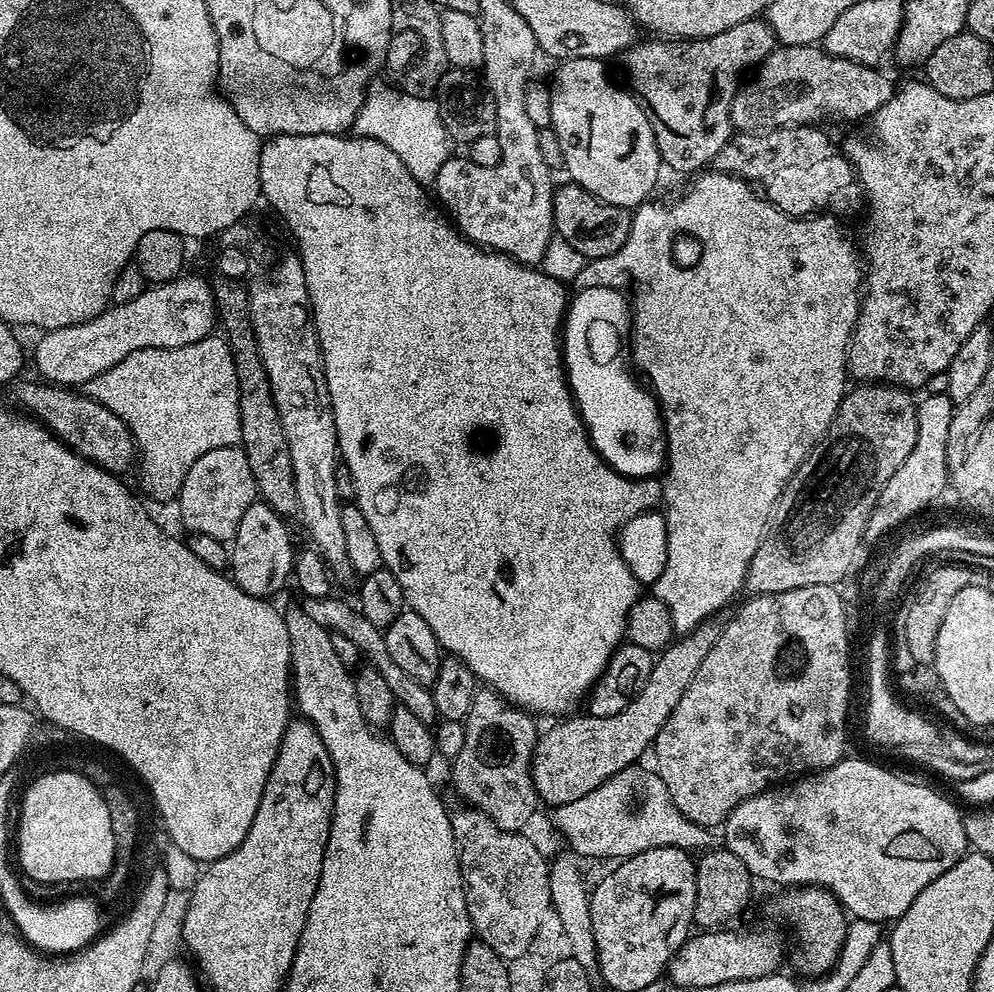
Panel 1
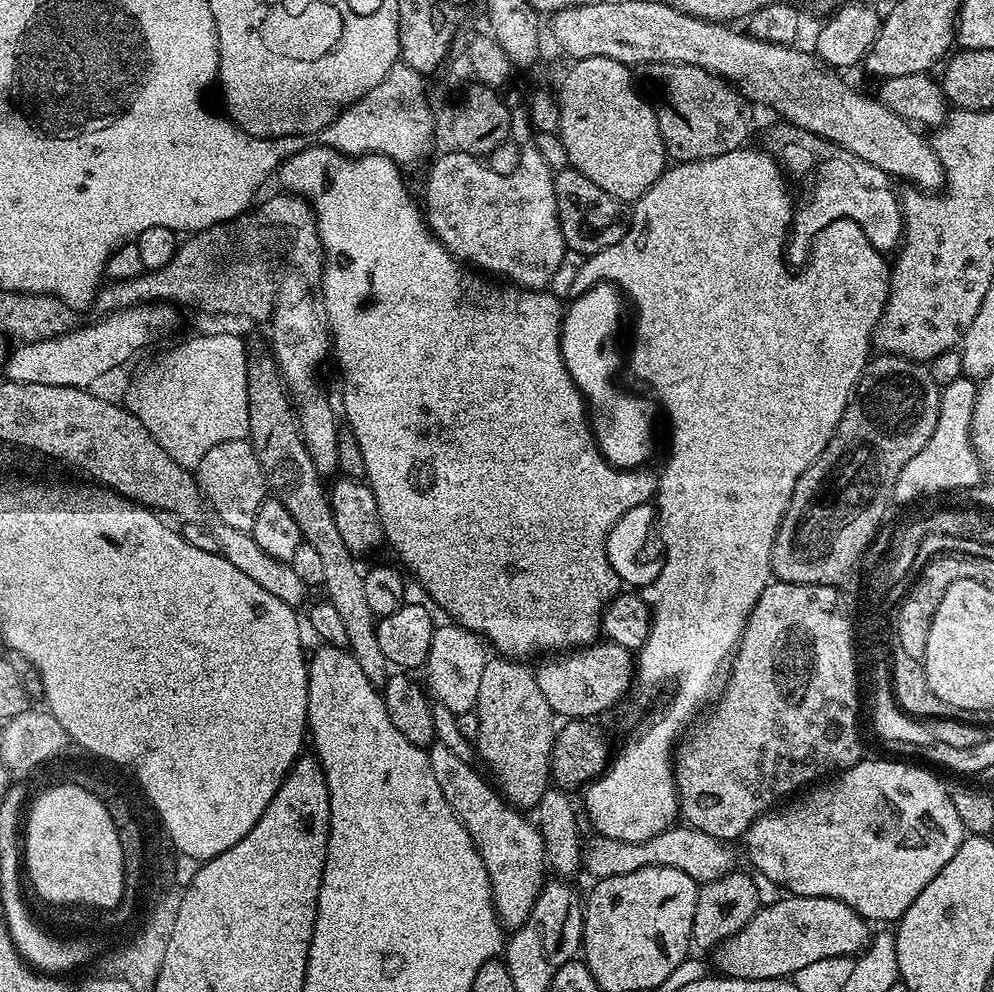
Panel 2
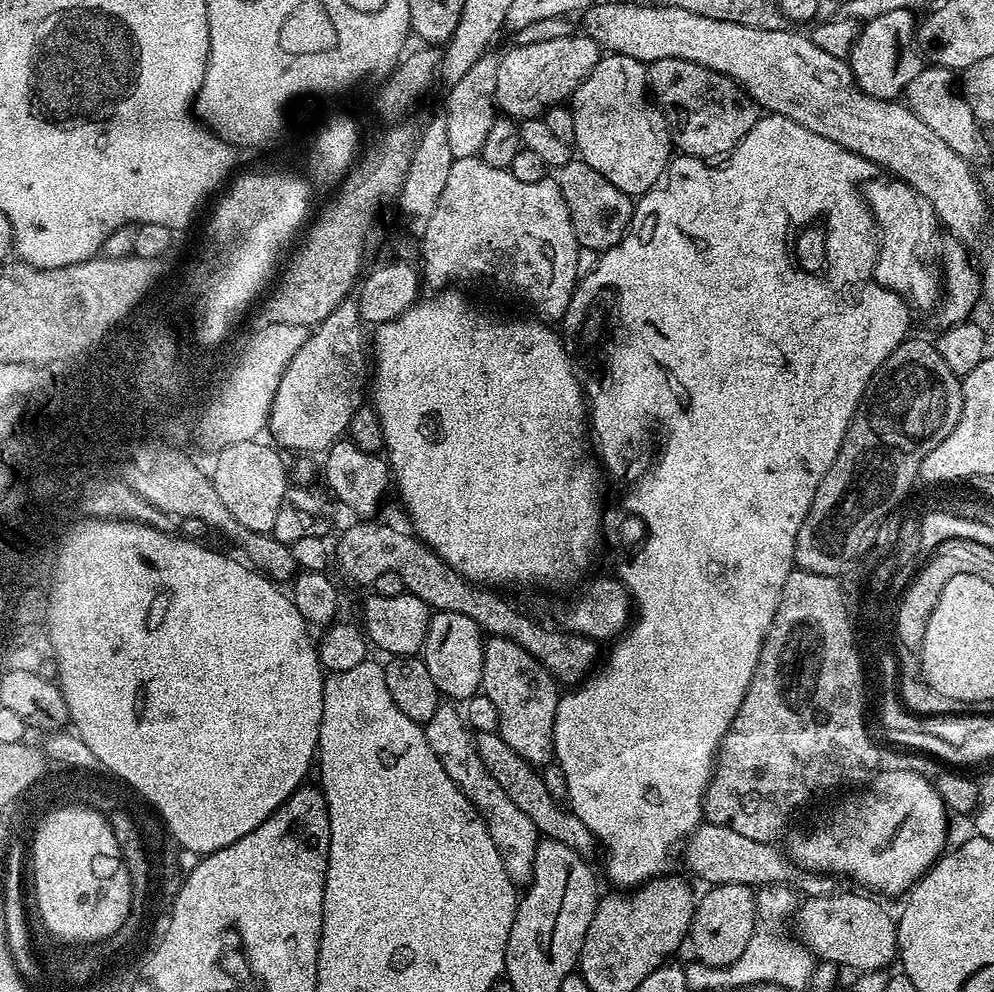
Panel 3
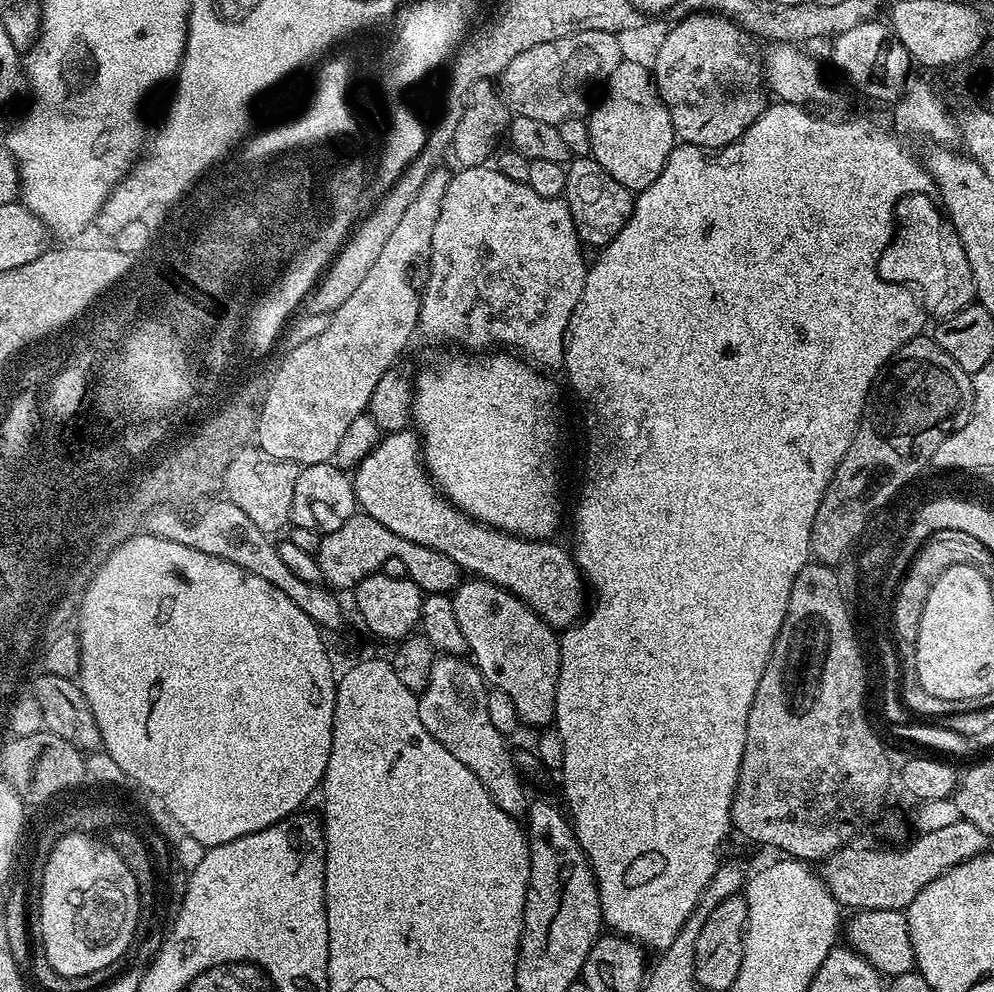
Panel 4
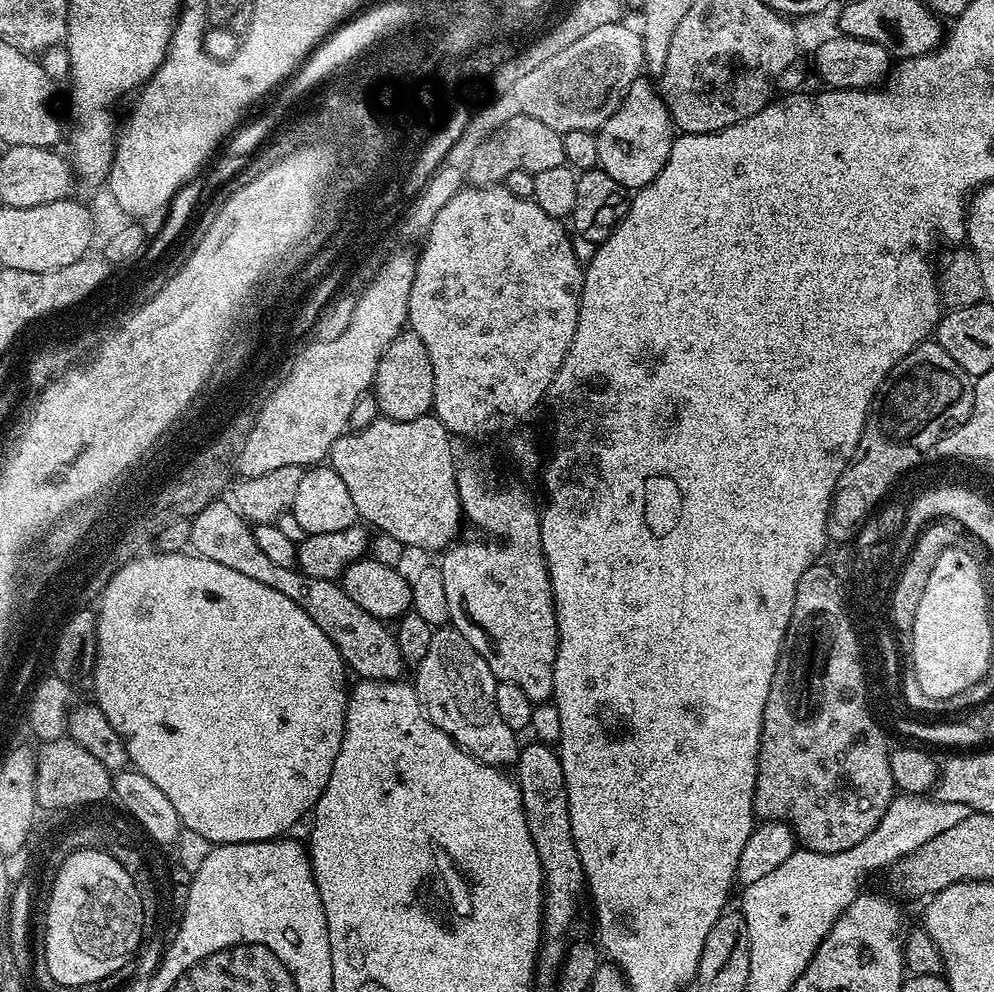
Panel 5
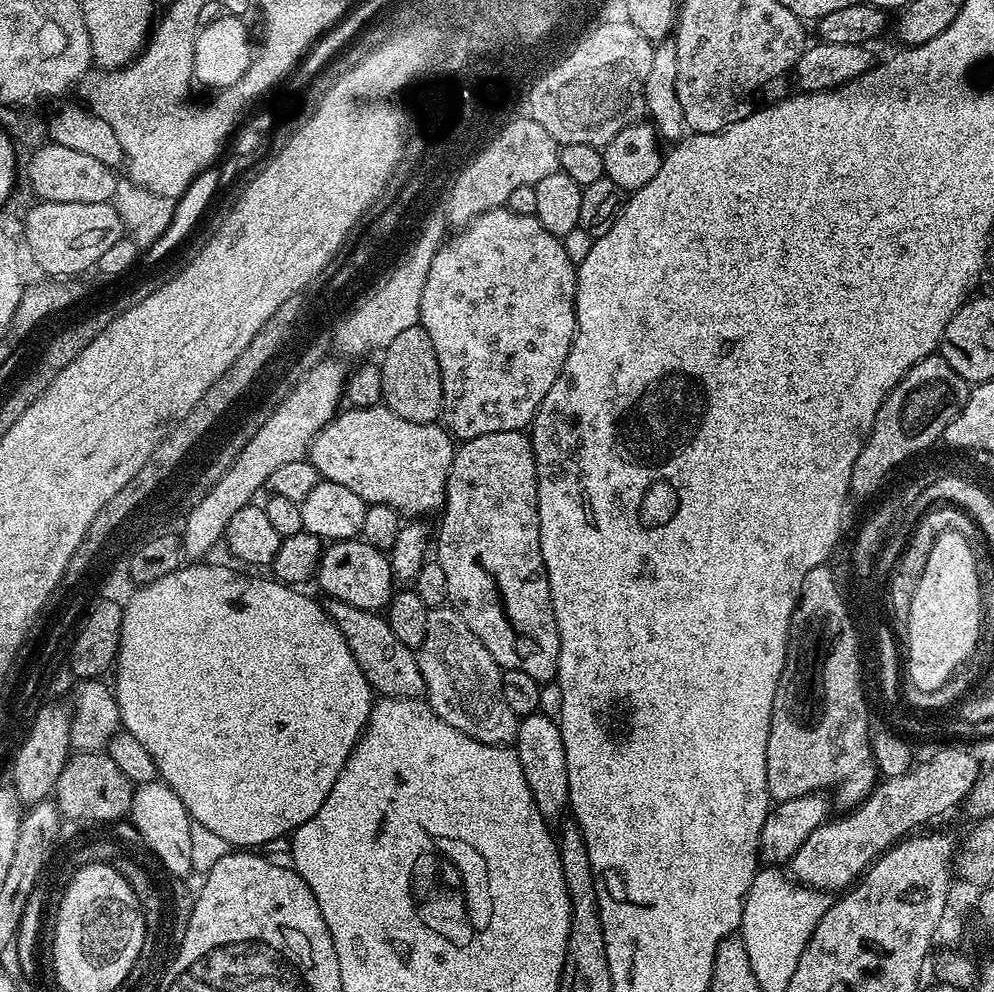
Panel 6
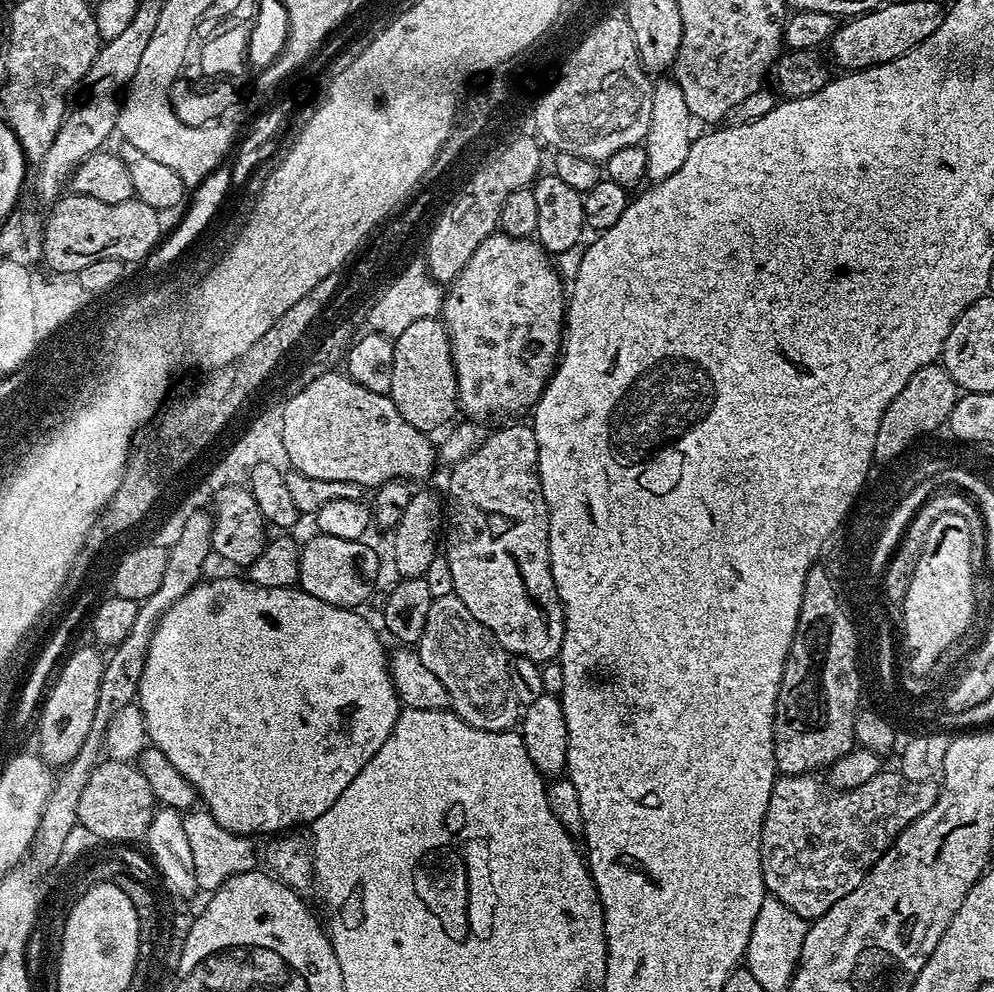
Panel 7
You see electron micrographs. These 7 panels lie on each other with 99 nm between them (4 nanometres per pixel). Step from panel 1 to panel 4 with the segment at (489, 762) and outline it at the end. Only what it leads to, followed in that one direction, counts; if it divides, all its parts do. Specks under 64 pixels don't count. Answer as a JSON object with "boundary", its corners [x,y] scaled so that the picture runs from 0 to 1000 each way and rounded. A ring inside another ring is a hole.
{"boundary":[[[482,583],[468,584],[454,598],[457,623],[465,631],[465,643],[469,643],[471,657],[487,681],[488,691],[505,696],[517,712],[524,731],[547,736],[559,725],[559,697],[563,678],[563,642],[554,631],[539,620],[530,609],[515,597]]]}

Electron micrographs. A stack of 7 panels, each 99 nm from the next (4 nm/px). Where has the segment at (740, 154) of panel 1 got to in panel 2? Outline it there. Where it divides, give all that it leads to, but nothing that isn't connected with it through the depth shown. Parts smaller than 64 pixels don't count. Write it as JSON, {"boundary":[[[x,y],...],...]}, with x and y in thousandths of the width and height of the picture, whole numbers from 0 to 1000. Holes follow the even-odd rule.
{"boundary":[[[792,123],[781,124],[785,125],[779,126],[770,135],[768,148],[781,160],[781,164],[798,182],[800,182],[799,180],[813,181],[813,203],[806,210],[804,207],[797,219],[795,231],[796,269],[801,272],[808,271],[814,258],[817,257],[817,245],[821,243],[827,231],[835,228],[835,224],[840,222],[857,222],[860,226],[865,226],[871,240],[875,240],[877,247],[887,256],[904,251],[909,237],[909,213],[905,210],[903,194],[897,191],[898,178],[894,177],[892,173],[883,171],[883,167],[875,167],[875,163],[867,163],[867,159],[855,155],[855,151],[845,149],[834,141],[828,141],[823,135],[815,135],[815,131],[800,129]]]}

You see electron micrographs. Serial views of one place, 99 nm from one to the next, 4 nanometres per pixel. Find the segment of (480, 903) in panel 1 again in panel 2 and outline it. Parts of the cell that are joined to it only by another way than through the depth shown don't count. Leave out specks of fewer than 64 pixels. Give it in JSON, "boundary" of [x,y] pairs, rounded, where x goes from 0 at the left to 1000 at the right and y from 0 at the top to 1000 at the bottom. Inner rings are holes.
{"boundary":[[[436,749],[430,755],[430,759],[433,764],[433,776],[437,776],[437,785],[441,788],[441,792],[445,792],[445,800],[449,800],[449,808],[455,814],[456,821],[469,833],[469,837],[489,873],[489,881],[493,885],[495,894],[495,912],[499,915],[500,927],[508,936],[524,935],[529,929],[533,917],[537,917],[537,909],[549,890],[547,849],[542,835],[532,824],[532,828],[527,824],[530,822],[526,818],[511,810],[490,785],[487,787],[475,775],[477,773],[474,769],[461,764],[460,760],[455,760],[452,755],[447,754],[446,750]]]}

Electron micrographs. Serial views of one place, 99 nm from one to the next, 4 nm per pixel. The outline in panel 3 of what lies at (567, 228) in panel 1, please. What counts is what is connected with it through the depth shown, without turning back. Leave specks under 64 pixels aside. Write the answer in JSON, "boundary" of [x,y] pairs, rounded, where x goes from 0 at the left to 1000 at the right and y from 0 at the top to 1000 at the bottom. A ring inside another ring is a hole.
{"boundary":[[[577,159],[566,165],[557,177],[559,185],[569,200],[569,212],[573,212],[573,224],[577,228],[577,240],[585,251],[592,250],[597,256],[617,250],[628,239],[628,234],[636,222],[637,199],[631,198],[618,183],[613,183],[588,161]]]}

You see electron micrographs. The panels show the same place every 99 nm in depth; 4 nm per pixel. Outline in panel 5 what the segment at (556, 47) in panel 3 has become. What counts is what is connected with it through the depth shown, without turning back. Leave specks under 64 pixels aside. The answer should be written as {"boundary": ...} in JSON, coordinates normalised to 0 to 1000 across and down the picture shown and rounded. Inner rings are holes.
{"boundary":[[[625,22],[597,30],[534,72],[522,84],[519,95],[526,116],[541,119],[541,123],[564,135],[573,131],[603,133],[626,107],[634,87],[645,80],[650,69],[647,35],[630,25]]]}

